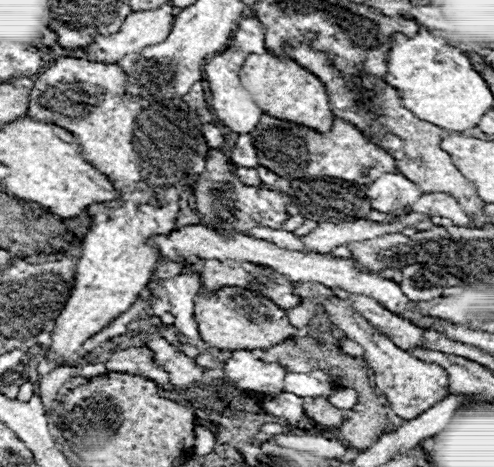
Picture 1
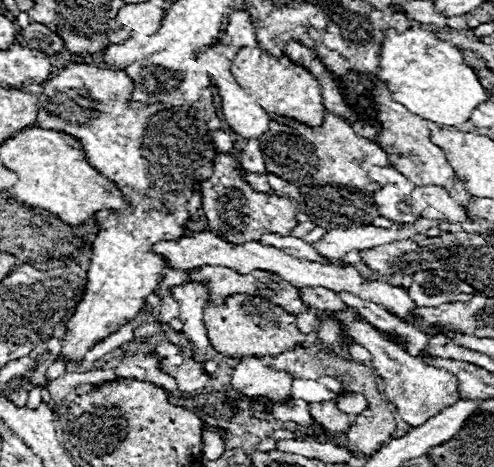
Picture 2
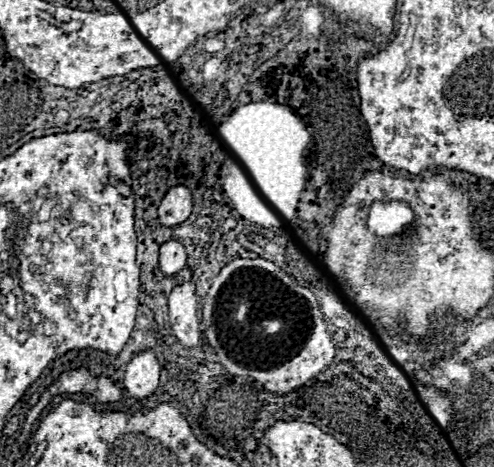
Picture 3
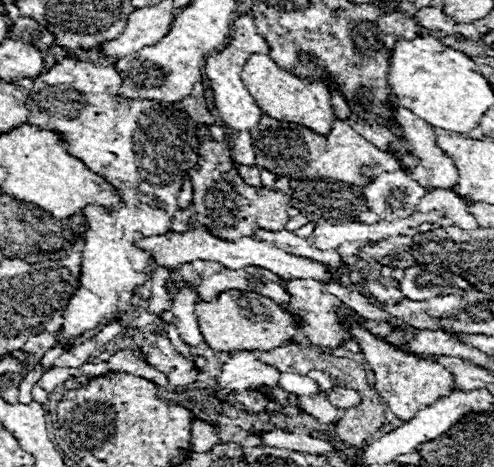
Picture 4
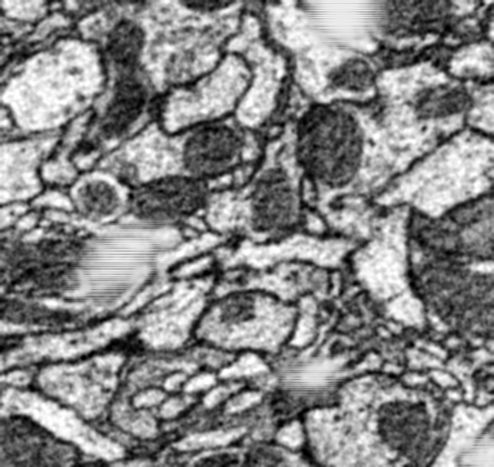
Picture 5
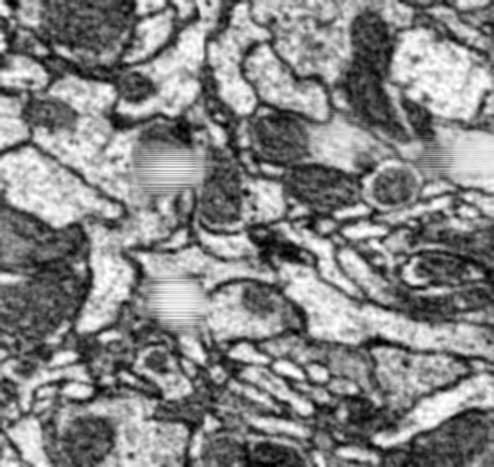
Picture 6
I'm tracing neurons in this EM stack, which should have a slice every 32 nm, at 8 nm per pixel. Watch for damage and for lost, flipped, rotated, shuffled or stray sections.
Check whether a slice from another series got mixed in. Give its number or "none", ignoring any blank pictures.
3

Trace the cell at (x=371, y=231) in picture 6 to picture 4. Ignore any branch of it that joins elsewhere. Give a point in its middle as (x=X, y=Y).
(x=348, y=250)

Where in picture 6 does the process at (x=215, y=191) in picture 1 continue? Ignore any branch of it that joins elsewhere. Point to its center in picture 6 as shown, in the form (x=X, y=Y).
(x=225, y=197)

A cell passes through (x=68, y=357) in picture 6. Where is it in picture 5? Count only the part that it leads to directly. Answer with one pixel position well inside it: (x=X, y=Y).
(x=426, y=345)

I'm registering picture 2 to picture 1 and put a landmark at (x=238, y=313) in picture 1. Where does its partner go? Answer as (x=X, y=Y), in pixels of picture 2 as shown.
(x=247, y=319)

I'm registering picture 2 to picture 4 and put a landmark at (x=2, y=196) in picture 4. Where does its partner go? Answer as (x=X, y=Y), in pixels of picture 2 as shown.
(x=11, y=202)

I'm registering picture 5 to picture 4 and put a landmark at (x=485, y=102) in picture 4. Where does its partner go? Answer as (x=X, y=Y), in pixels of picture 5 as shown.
(x=8, y=102)

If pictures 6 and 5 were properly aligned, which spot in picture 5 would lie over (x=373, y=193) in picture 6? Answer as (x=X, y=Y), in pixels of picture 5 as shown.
(x=119, y=205)

